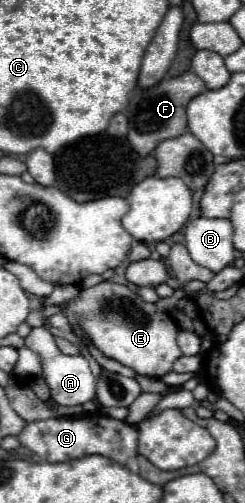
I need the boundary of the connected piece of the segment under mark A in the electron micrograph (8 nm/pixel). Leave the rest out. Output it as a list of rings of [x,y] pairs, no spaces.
[[[46,327],[32,329],[32,333],[26,337],[26,347],[32,349],[42,359],[42,379],[50,387],[50,395],[52,395],[54,403],[58,403],[58,405],[82,405],[82,403],[88,403],[94,399],[96,379],[90,373],[88,361],[82,355],[76,355],[76,357],[64,355],[56,345],[54,335]]]

